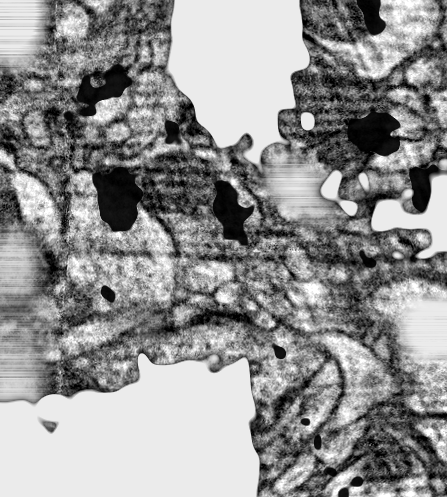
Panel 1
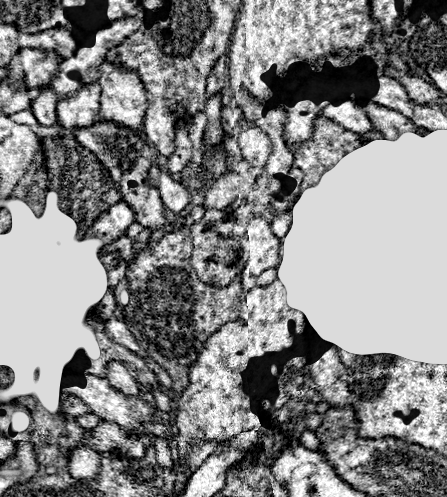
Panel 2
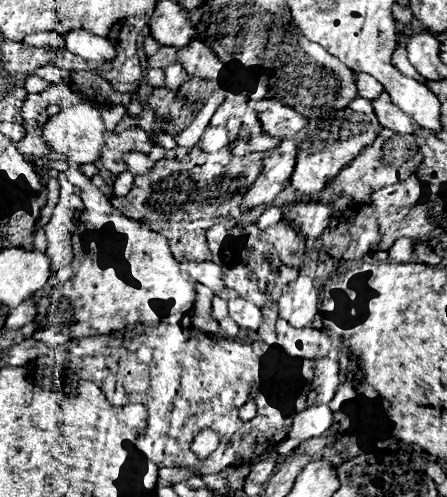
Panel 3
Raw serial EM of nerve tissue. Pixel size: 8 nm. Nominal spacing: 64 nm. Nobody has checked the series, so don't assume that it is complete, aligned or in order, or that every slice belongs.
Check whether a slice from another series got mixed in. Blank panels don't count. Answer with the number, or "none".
none

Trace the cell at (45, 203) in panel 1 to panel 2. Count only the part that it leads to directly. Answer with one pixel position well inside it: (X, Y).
(213, 474)

